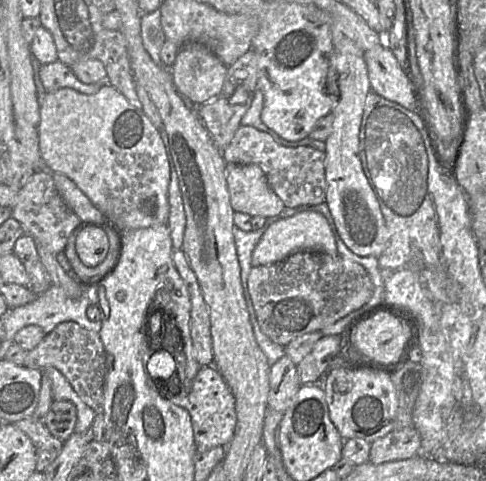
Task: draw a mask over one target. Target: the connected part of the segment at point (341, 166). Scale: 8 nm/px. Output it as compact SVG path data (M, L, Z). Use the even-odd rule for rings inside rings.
M355 46L333 48L325 93L333 101L332 132L325 141L326 203L338 233L346 246L361 257L379 257L388 245L388 233L375 192L363 170L359 156L359 132L365 101L371 91L364 52Z

